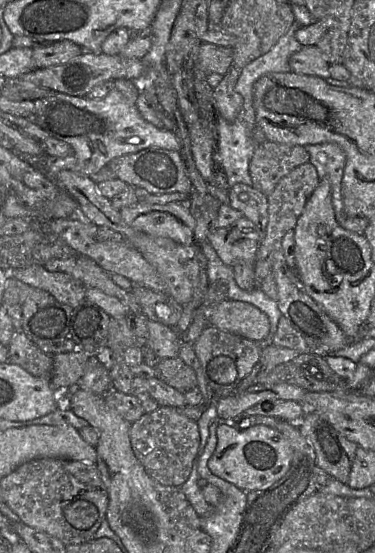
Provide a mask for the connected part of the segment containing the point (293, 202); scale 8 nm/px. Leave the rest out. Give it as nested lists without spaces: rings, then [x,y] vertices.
[[[310,162],[301,164],[282,177],[276,184],[274,190],[268,197],[268,224],[266,235],[261,241],[254,263],[255,287],[259,288],[260,283],[271,273],[273,253],[281,248],[282,239],[285,234],[294,229],[303,209],[319,184],[319,176],[314,165]]]

